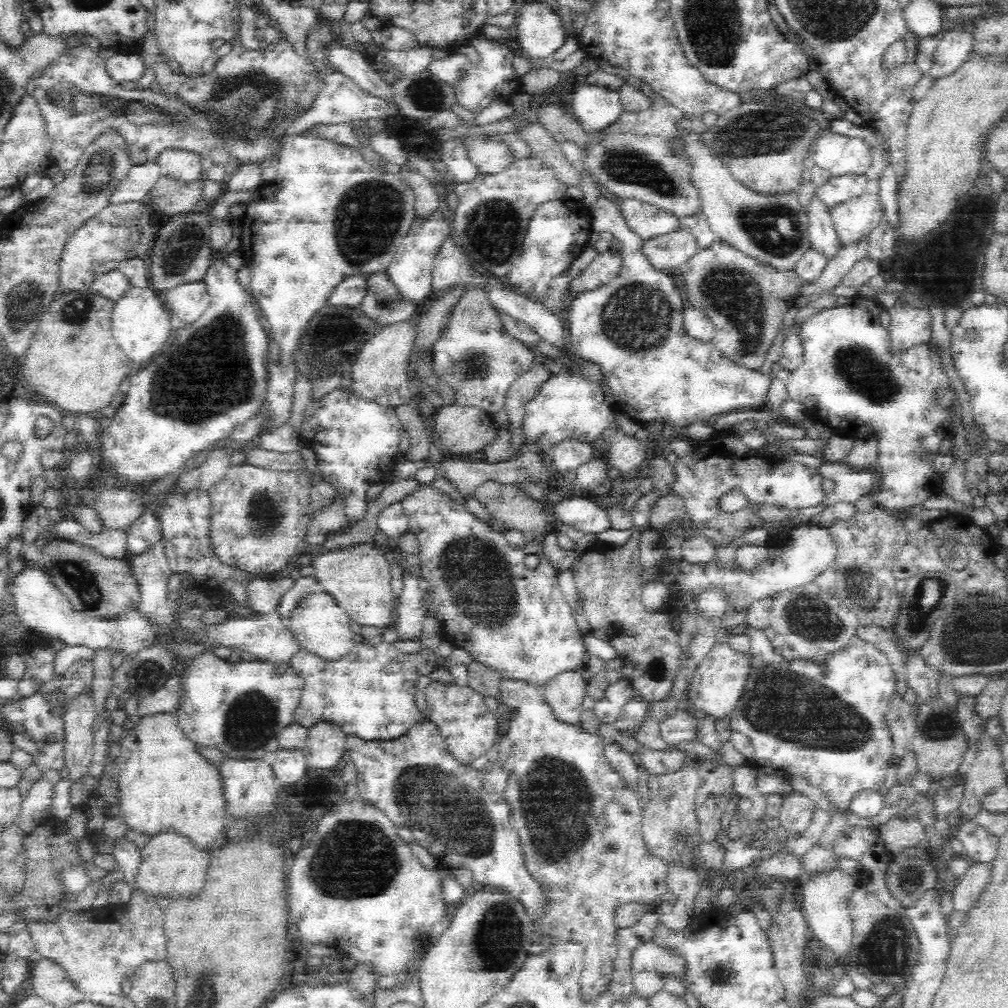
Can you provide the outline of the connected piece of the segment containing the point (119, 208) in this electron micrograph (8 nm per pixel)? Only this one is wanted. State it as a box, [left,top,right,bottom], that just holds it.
[61,202,155,293]

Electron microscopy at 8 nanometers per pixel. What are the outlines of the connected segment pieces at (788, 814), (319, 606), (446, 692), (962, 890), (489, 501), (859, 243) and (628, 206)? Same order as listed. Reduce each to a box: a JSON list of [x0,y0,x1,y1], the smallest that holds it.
[[776,790,815,839],[287,591,354,661],[425,682,497,763],[952,863,991,911],[473,479,550,542],[818,232,871,293],[619,200,680,241]]

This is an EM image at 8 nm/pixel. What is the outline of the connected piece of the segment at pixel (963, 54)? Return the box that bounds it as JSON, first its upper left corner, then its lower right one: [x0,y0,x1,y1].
[926,25,976,82]

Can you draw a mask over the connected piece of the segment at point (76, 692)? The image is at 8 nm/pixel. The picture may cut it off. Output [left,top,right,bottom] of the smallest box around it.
[34,661,94,719]

